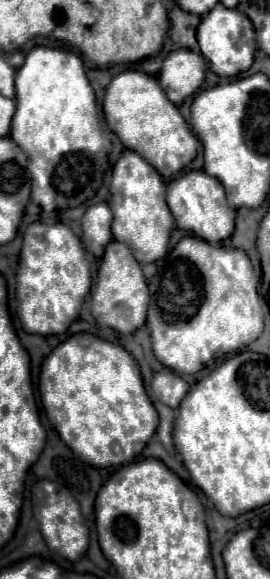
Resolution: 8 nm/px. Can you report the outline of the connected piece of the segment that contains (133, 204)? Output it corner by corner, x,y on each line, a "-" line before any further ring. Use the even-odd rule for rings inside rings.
125,149
121,159
113,167
113,177
109,185
109,207
113,211
113,237
133,251
135,259
145,265
159,261
167,253
169,235
173,229
171,211
165,201
165,179
135,151

